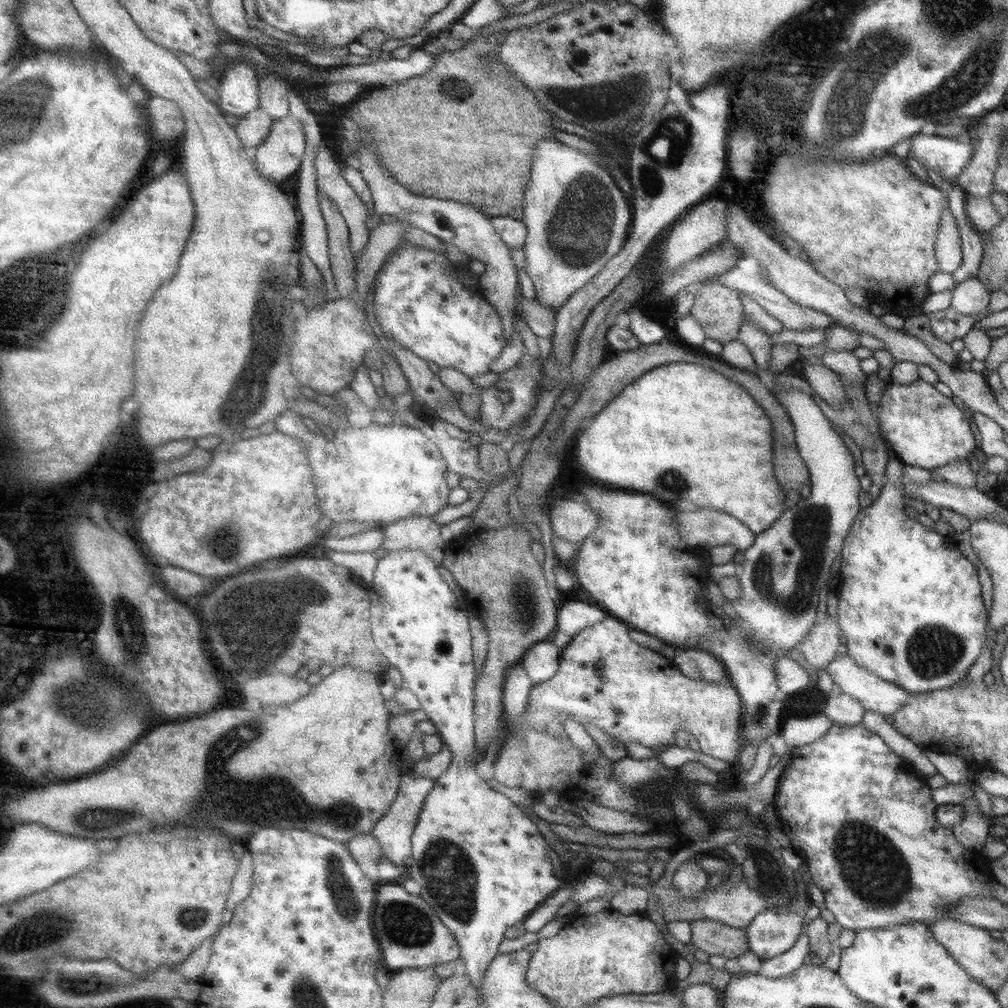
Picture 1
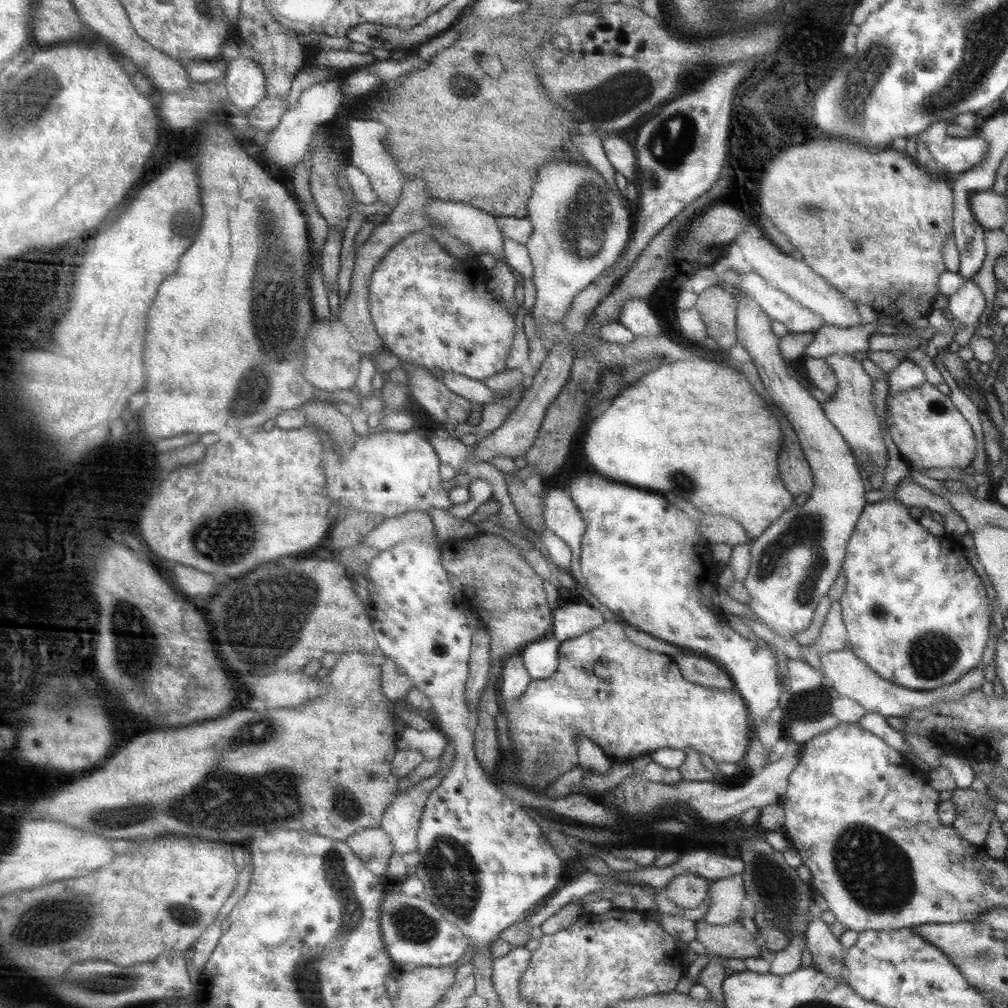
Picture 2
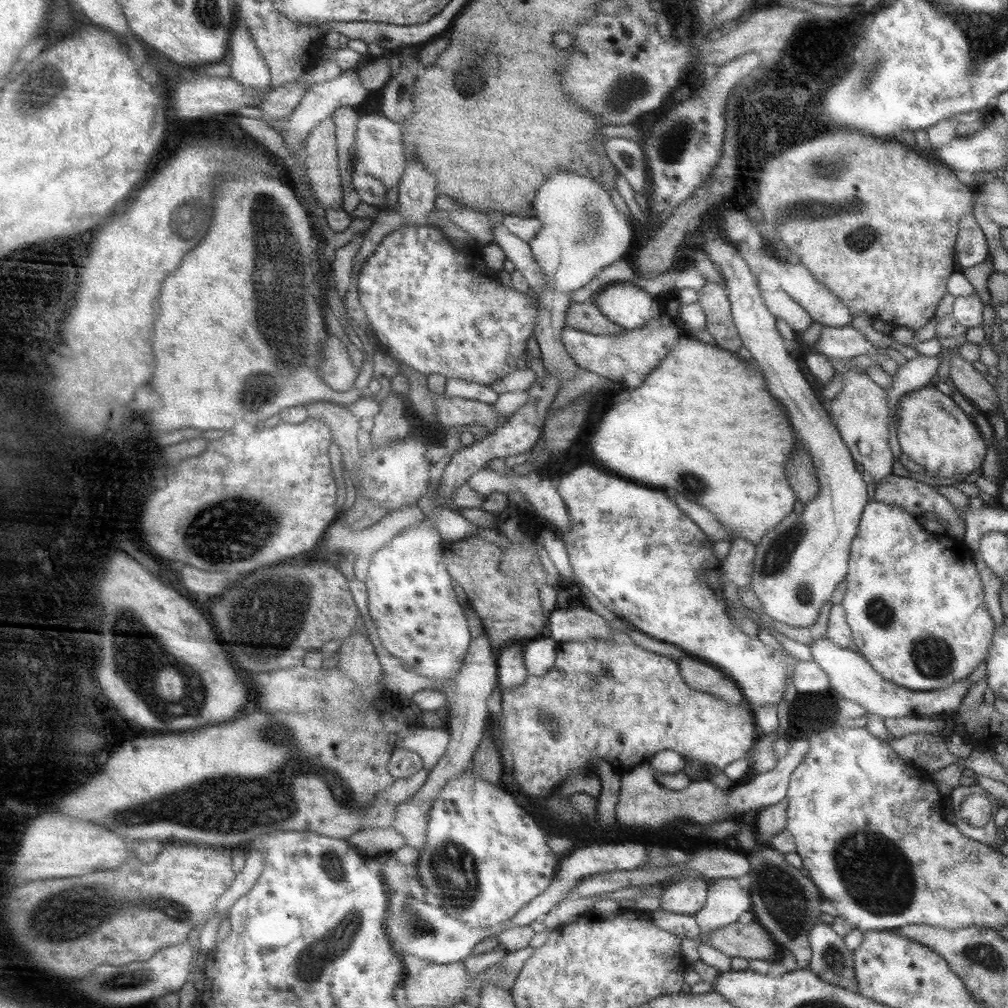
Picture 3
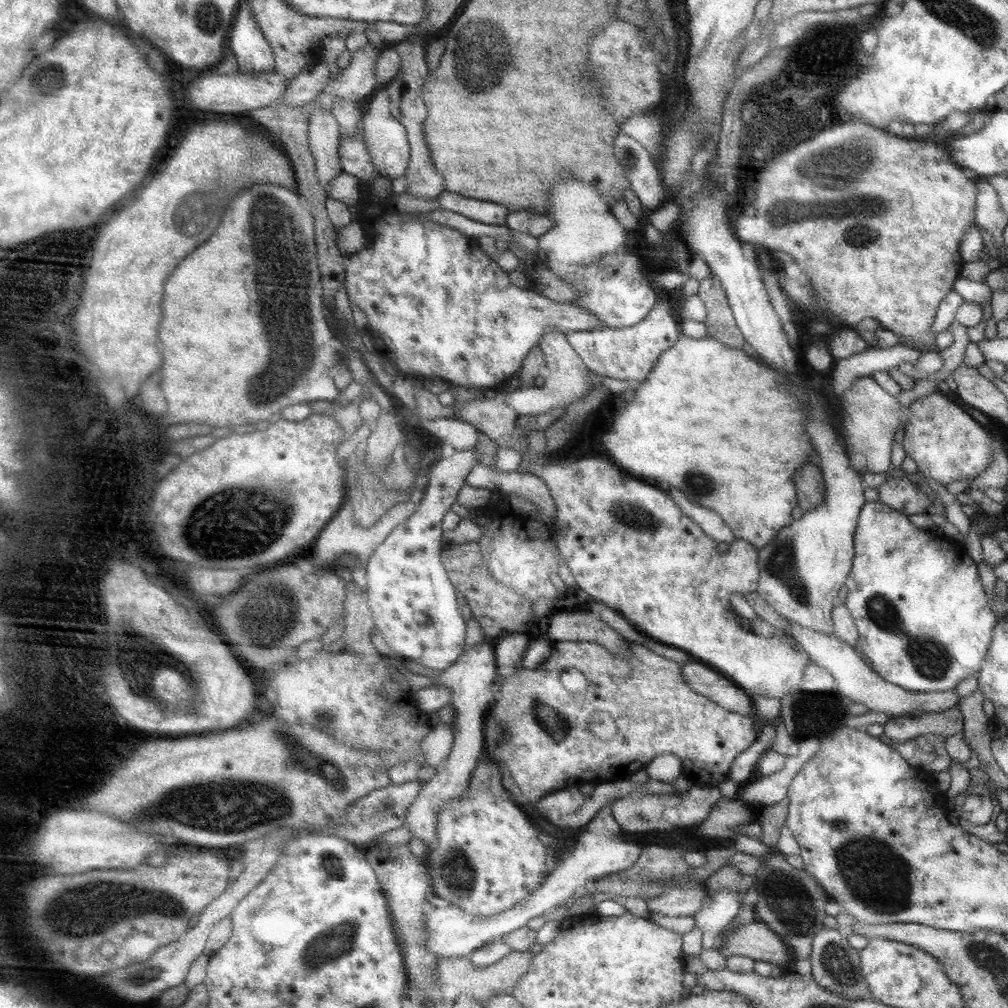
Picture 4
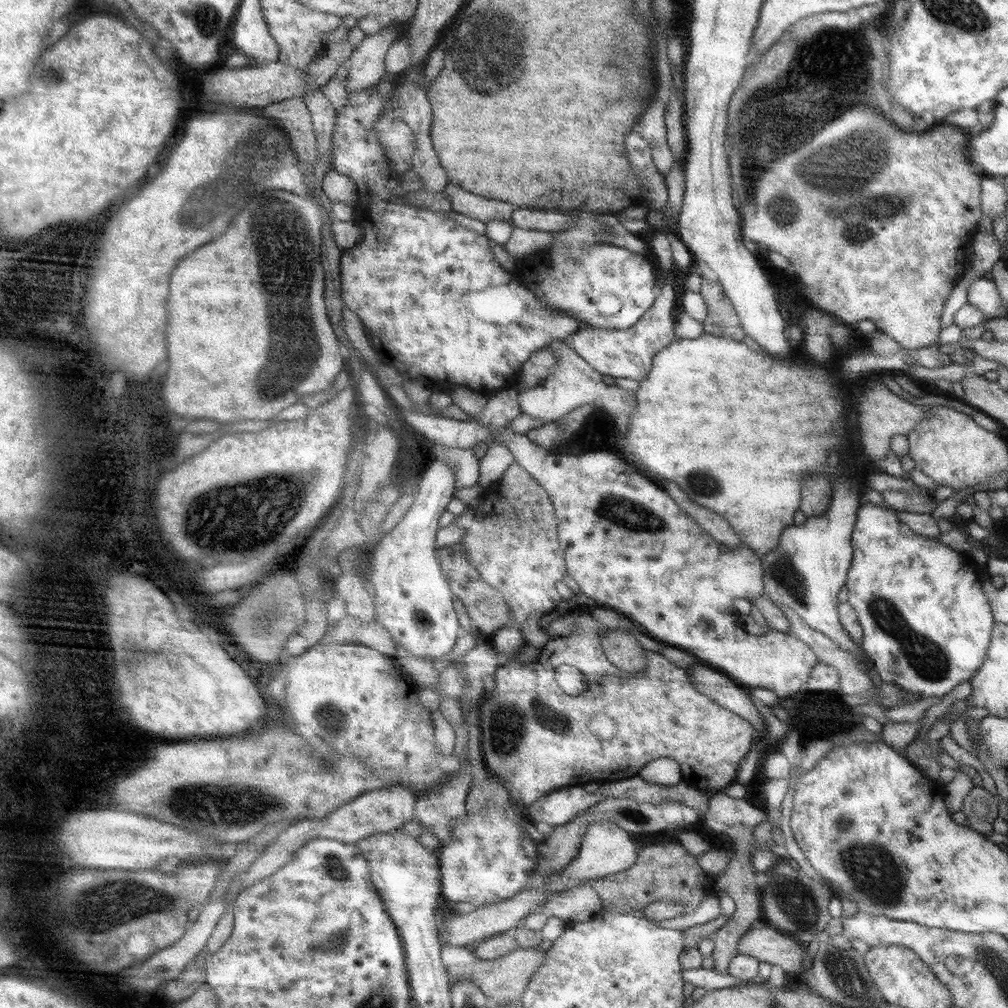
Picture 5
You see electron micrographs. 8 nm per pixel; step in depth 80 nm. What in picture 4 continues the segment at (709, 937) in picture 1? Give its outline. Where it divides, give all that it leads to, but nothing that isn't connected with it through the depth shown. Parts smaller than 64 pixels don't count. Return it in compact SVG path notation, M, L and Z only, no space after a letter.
M760 920L739 924L718 944L726 956L745 956L762 962L770 962L785 971L792 971L795 954L791 946L777 932Z

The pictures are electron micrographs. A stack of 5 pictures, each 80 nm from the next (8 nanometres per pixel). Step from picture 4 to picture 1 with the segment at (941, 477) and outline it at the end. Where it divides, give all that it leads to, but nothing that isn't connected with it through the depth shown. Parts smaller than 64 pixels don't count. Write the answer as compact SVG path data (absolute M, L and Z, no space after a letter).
M918 381L910 384L898 384L889 382L881 397L878 409L880 424L890 444L893 446L894 454L906 465L920 467L928 470L937 470L960 459L969 458L976 453L974 434L966 415L952 400L944 396L934 388L932 384Z

